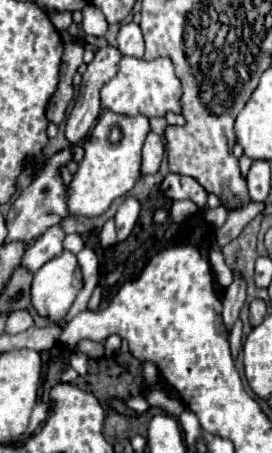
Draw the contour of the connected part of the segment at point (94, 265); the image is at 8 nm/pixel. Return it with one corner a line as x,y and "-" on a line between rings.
84,247
77,254
77,260
80,268
82,268
82,276
84,276
84,286
76,298
76,310
86,310
86,304
90,300
90,294
94,290
94,286
98,284
101,278
99,271
98,256
94,254
94,250

